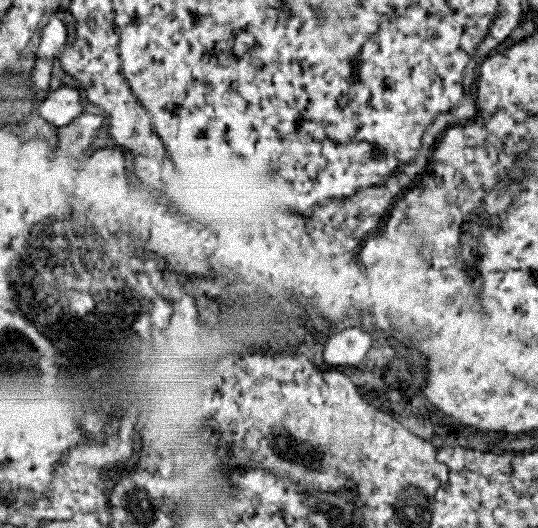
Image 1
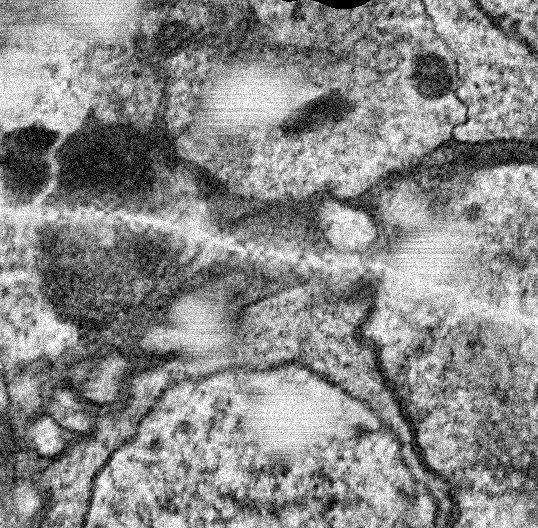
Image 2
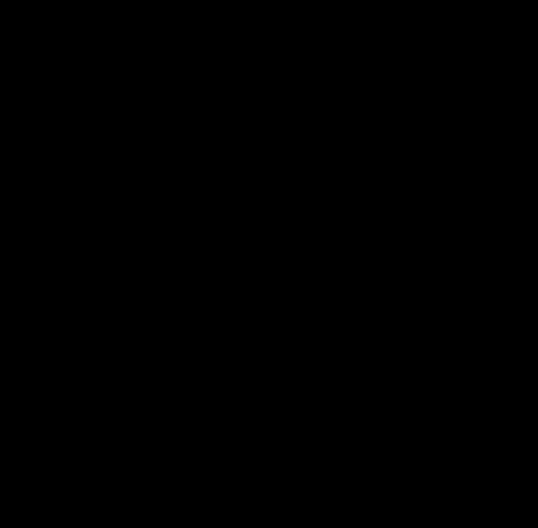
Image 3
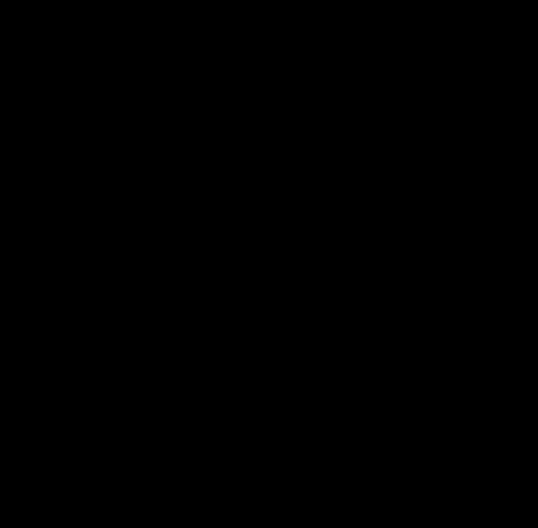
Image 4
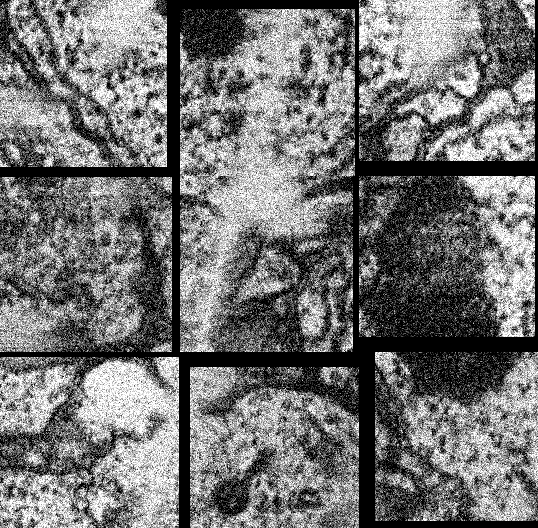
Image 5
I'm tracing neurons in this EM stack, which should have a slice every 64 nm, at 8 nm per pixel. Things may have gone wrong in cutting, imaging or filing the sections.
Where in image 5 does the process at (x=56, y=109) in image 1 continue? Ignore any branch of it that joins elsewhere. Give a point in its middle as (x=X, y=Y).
(x=464, y=77)

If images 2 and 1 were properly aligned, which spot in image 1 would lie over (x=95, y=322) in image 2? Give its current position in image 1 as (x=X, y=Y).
(x=86, y=216)

